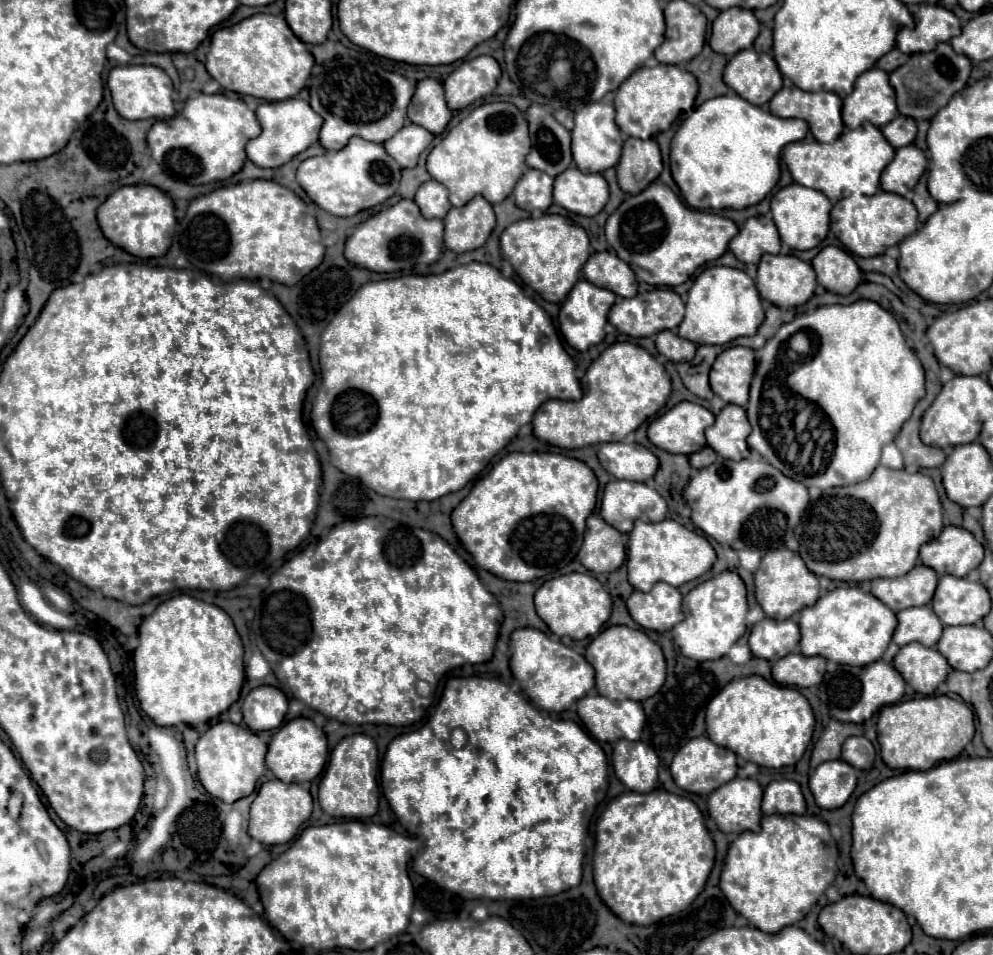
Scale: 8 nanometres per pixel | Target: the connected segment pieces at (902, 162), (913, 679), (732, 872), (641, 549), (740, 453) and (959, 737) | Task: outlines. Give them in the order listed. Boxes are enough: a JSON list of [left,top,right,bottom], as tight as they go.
[[880,145,928,199],[894,643,950,695],[720,815,836,933],[628,519,716,591],[706,405,750,461],[878,695,974,771]]

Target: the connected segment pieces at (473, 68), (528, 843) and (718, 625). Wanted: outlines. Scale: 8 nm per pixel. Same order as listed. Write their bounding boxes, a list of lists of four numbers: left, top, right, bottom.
[[444,55,500,109],[380,677,608,899],[672,571,746,661]]

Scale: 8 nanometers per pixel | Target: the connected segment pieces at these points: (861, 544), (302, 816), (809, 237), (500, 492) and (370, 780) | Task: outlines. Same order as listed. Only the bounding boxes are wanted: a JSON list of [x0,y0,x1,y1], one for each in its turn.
[[800,465,942,583],[248,779,312,845],[772,183,832,249],[452,453,598,581],[320,735,378,819]]

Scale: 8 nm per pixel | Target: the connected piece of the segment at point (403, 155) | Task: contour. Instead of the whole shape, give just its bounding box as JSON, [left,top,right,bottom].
[384,123,434,169]

